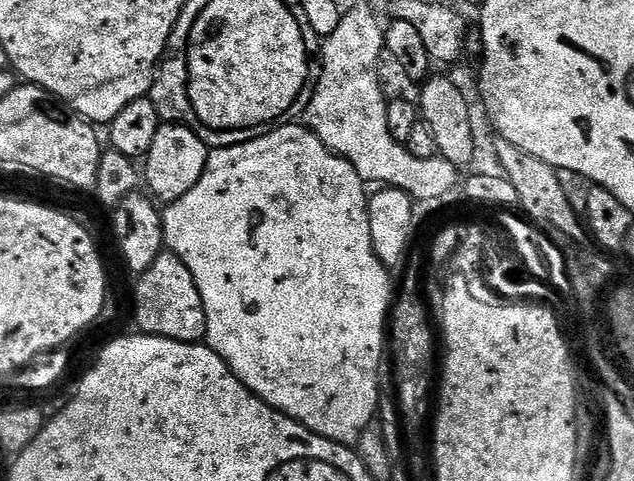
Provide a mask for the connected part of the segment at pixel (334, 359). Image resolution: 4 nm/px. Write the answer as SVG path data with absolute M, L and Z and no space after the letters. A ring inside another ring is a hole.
M279 123L272 127L269 135L264 135L259 139L252 139L247 143L238 143L236 146L229 146L224 149L212 148L207 155L205 171L201 175L201 179L197 179L193 191L185 191L185 195L181 195L181 199L170 202L161 213L163 221L163 244L189 269L193 277L193 283L197 285L197 291L201 293L201 303L205 307L205 323L207 324L205 344L217 355L221 355L221 359L231 369L231 374L249 392L255 394L255 396L271 406L271 408L284 413L286 417L291 417L294 421L299 422L300 425L304 425L311 432L318 433L321 437L328 437L331 441L340 443L354 442L359 434L376 420L377 410L381 402L381 395L379 395L379 364L385 361L385 338L389 333L389 314L393 304L393 289L391 293L390 277L392 274L389 272L388 267L383 265L382 261L374 253L373 241L370 239L369 215L367 214L369 193L363 190L363 188L365 188L364 179L361 175L357 175L355 168L345 158L339 157L335 153L332 153L330 149L327 149L325 143L321 143L321 139L317 139L317 135L313 135L306 124Z

